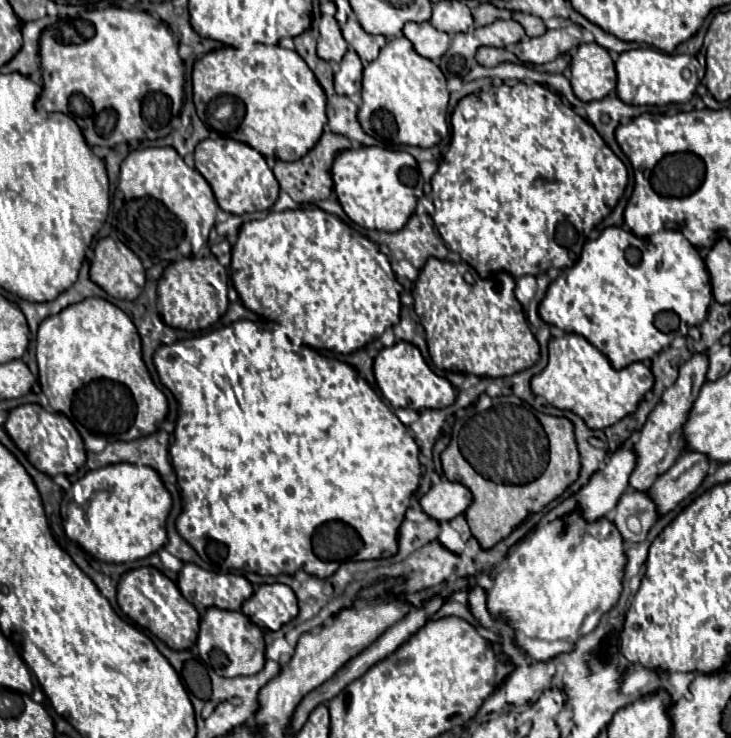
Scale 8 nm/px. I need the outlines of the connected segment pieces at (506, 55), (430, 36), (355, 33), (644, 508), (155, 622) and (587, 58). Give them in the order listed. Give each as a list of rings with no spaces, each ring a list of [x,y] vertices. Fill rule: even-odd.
[[[479,47],[477,49],[477,63],[483,67],[497,67],[499,63],[505,63],[505,61],[517,63],[519,59],[507,49],[497,49],[497,47]]]
[[[405,23],[403,35],[413,43],[415,51],[431,61],[439,61],[449,47],[449,35],[437,31],[429,23]]]
[[[351,19],[345,27],[343,27],[343,37],[345,41],[357,51],[357,55],[361,57],[363,63],[369,63],[373,59],[377,59],[379,49],[385,45],[385,37],[383,35],[371,35],[367,31],[363,31],[363,27]]]
[[[625,491],[619,497],[619,503],[615,507],[611,521],[617,527],[617,531],[621,533],[623,541],[639,543],[639,541],[645,541],[649,527],[657,521],[657,515],[653,515],[653,503],[649,503],[649,499],[645,499],[645,493],[633,491],[633,495],[629,495],[629,491]],[[629,515],[635,515],[641,521],[639,533],[633,533],[633,531],[627,529],[627,517]]]
[[[139,567],[139,569],[127,571],[121,577],[121,583],[117,587],[117,601],[121,611],[131,621],[151,631],[157,639],[167,643],[167,647],[171,647],[173,651],[183,651],[195,645],[197,633],[199,633],[197,609],[181,595],[179,587],[155,567]]]
[[[597,43],[579,45],[571,61],[571,87],[581,101],[607,97],[617,85],[617,73],[607,49]]]

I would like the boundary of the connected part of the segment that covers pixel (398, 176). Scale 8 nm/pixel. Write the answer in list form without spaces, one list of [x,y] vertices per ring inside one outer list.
[[[359,147],[359,149],[341,151],[341,155],[337,155],[333,163],[335,193],[343,211],[353,223],[365,229],[377,229],[377,231],[399,231],[409,221],[417,205],[415,187],[419,183],[419,177],[421,175],[417,169],[417,161],[407,151],[391,151],[383,147]]]

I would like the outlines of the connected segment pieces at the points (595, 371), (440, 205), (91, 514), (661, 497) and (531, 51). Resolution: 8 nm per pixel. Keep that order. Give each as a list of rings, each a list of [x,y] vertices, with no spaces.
[[[567,333],[561,339],[553,337],[549,341],[549,363],[531,379],[531,389],[553,407],[569,409],[579,415],[589,429],[605,429],[635,413],[639,401],[653,383],[655,377],[643,363],[631,363],[629,367],[615,371],[609,359],[585,337]]]
[[[517,81],[513,85],[503,83],[501,87],[491,87],[491,91],[487,91],[487,93],[467,95],[455,107],[455,111],[451,115],[451,147],[443,155],[439,169],[431,179],[430,198],[435,206],[432,219],[434,227],[441,233],[445,245],[453,253],[459,253],[461,259],[467,261],[479,273],[479,277],[487,279],[487,277],[493,277],[495,273],[509,273],[511,277],[539,275],[551,267],[565,269],[565,267],[573,267],[573,263],[577,263],[577,255],[581,255],[581,247],[585,245],[591,229],[595,225],[599,225],[613,211],[613,207],[617,205],[619,197],[625,191],[625,185],[627,185],[627,169],[625,169],[623,161],[607,147],[607,143],[599,137],[595,127],[589,121],[585,121],[583,117],[579,117],[561,95],[553,93],[551,89],[547,89],[539,83],[525,83],[525,81]]]
[[[117,463],[103,469],[89,471],[65,495],[61,503],[63,529],[71,541],[77,541],[89,555],[107,563],[129,563],[151,553],[157,553],[167,543],[165,519],[171,511],[171,493],[165,489],[161,477],[151,467]]]
[[[681,455],[673,469],[659,475],[647,491],[655,503],[657,515],[663,517],[671,513],[687,495],[691,495],[705,479],[707,469],[709,459],[705,459],[705,455]]]
[[[561,27],[561,29],[551,29],[541,37],[525,39],[515,45],[515,55],[523,63],[549,63],[553,61],[559,53],[569,51],[573,45],[581,43],[581,31],[575,27]]]

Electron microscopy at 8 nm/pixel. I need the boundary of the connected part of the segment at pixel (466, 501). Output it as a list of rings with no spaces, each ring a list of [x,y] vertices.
[[[447,479],[433,485],[421,497],[423,511],[437,521],[451,521],[453,517],[465,513],[469,505],[471,505],[471,491],[465,485],[451,483]]]

